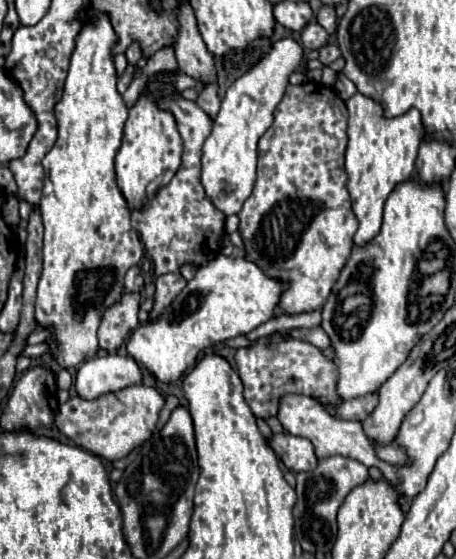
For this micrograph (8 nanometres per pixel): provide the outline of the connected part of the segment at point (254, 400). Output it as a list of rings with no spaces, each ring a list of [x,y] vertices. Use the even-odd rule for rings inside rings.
[[[280,335],[258,339],[252,347],[239,348],[236,351],[235,366],[244,383],[244,399],[256,417],[270,417],[278,411],[278,399],[286,393],[302,393],[310,397],[318,397],[320,401],[332,401],[338,405],[340,419],[364,421],[376,407],[378,395],[366,395],[364,399],[352,399],[348,403],[340,403],[336,399],[336,367],[332,359],[324,357],[320,349],[310,343],[282,339]]]

